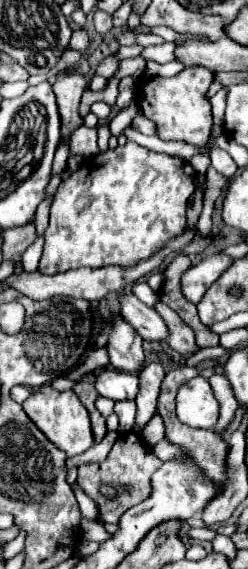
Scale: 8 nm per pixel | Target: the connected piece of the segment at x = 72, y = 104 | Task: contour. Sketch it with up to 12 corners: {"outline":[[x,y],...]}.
{"outline":[[62,72],[54,94],[62,118],[62,138],[82,126],[78,108],[88,78]]}

